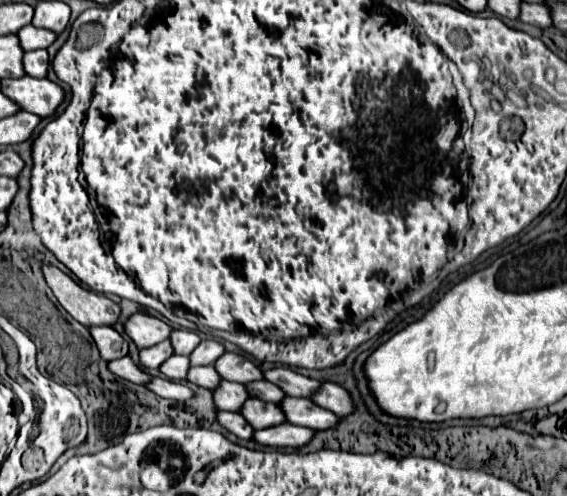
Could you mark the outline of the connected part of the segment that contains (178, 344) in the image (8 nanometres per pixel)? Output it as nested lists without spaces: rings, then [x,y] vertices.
[[[173,330],[171,336],[169,336],[171,344],[173,344],[173,350],[175,354],[183,354],[183,356],[189,356],[195,346],[199,344],[199,336],[195,332],[189,332],[189,330]]]

